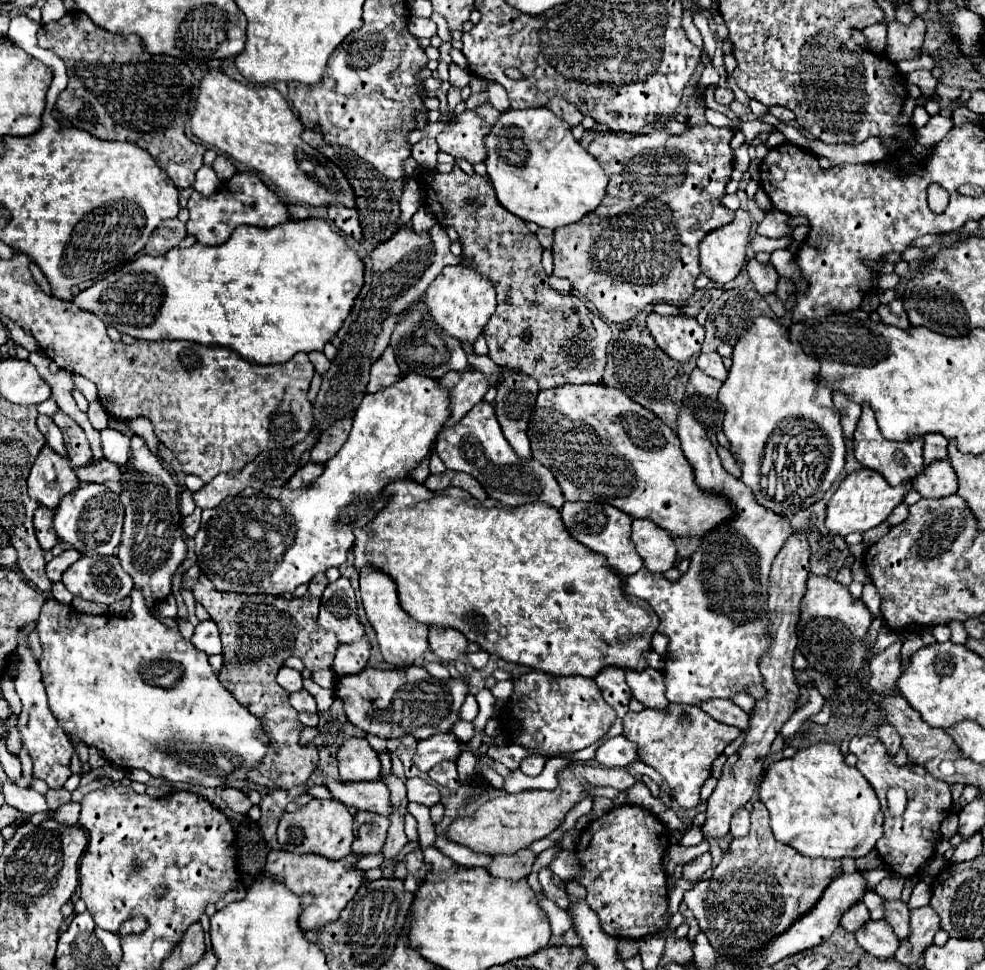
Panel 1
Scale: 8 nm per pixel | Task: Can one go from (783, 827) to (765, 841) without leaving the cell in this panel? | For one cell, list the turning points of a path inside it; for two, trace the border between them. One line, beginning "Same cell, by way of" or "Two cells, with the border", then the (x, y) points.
Two cells, with the border (760, 800), (769, 811), (771, 830), (779, 842), (787, 844), (787, 846), (797, 850), (799, 854), (809, 858), (840, 859)

